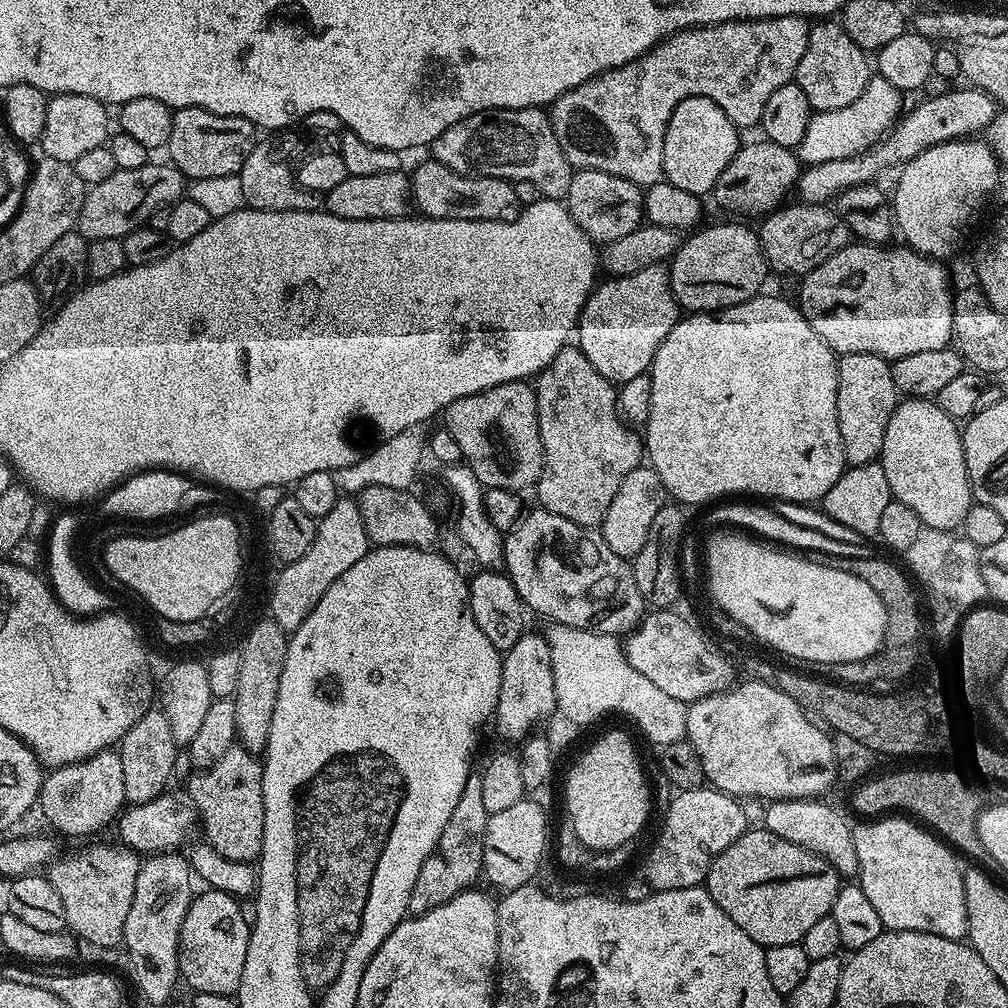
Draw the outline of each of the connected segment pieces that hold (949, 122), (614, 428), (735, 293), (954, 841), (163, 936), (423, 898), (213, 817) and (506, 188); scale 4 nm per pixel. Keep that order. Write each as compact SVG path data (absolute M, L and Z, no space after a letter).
M963 86L964 88L956 88L953 92L940 90L938 98L921 99L921 104L916 104L912 109L905 111L903 115L897 119L894 127L881 139L880 143L873 144L864 152L859 152L857 156L850 158L834 158L830 162L822 162L821 164L809 164L801 171L799 180L795 185L795 191L800 191L799 199L805 204L822 204L827 205L829 202L835 201L837 196L844 192L850 191L851 188L857 188L863 184L870 184L879 181L883 172L899 169L901 166L913 160L918 154L922 154L922 150L926 150L935 144L945 144L947 140L958 140L961 138L972 138L977 134L983 133L987 129L988 124L996 117L998 105L996 100L990 94L986 94L981 88L971 86Z
M575 343L564 345L558 354L535 377L534 387L538 402L538 426L544 451L544 469L540 481L534 486L534 493L539 507L548 512L558 514L562 518L570 518L570 522L578 522L578 526L596 528L606 518L606 510L610 502L614 502L614 494L618 494L618 486L622 486L622 478L630 474L630 470L641 467L646 456L646 444L639 431L633 430L620 418L616 408L617 385L611 380L602 378L594 366L590 366L590 358L582 354Z
M712 224L703 228L693 231L681 243L668 268L676 303L688 314L738 306L757 295L763 289L760 287L764 279L770 276L759 235L753 229L751 232L744 224Z
M904 768L901 772L884 772L865 779L852 796L852 808L860 818L880 818L885 814L903 814L923 827L931 830L937 837L943 838L957 853L968 856L984 856L984 847L976 833L976 819L986 807L984 792L975 788L968 780L963 780L956 772L943 772L940 768Z
M179 851L157 852L149 855L138 870L138 882L134 882L134 902L130 902L130 914L126 914L126 926L122 941L123 951L128 951L128 968L132 971L132 980L136 988L152 1004L164 1004L176 988L180 976L180 931L186 918L186 910L192 904L194 873L185 857Z
M479 774L468 777L466 786L462 786L462 795L450 814L450 822L446 830L438 838L434 850L422 862L422 870L418 870L418 878L414 882L414 890L410 890L408 911L412 914L429 912L454 898L458 894L469 891L476 879L481 879L484 866L484 831L488 825L486 797L482 795L482 778Z
M233 746L214 766L191 773L187 799L202 821L203 839L222 858L247 864L260 859L264 837L263 773L261 757L243 746Z
M425 159L425 164L417 166L410 172L412 181L412 202L421 217L430 220L498 220L509 215L511 208L517 207L514 183L502 178L490 178L489 176L463 176L446 166L442 166L437 160Z

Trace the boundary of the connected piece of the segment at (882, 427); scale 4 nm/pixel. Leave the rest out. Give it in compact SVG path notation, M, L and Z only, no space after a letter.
M878 354L840 356L838 370L838 434L842 434L844 459L849 465L870 464L880 459L882 438L898 403L892 366Z

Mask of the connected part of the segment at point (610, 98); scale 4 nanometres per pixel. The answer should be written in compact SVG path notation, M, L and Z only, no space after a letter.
M779 16L778 18L762 18L761 20L731 20L721 24L711 24L705 28L687 28L681 32L676 32L673 36L666 37L660 44L656 44L650 51L642 53L634 62L626 62L626 66L618 66L617 68L610 69L609 72L598 74L594 78L582 82L582 86L578 86L574 90L570 90L558 97L550 106L550 119L554 134L566 154L566 158L577 169L602 170L606 174L614 174L618 178L626 178L630 182L641 186L661 183L664 180L664 139L666 138L666 126L670 122L670 114L674 114L678 102L682 102L691 96L710 98L724 111L726 118L730 118L730 122L736 124L737 129L745 130L744 128L752 127L755 129L766 110L768 99L780 87L793 83L796 71L798 70L798 62L802 62L802 54L806 54L809 27L809 21L805 17Z

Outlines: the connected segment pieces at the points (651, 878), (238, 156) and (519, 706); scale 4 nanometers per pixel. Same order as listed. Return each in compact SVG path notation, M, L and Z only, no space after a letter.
M711 786L680 790L675 795L664 812L660 837L648 856L646 879L650 887L658 892L703 885L714 858L718 858L722 850L730 847L750 828L748 816L740 805L743 803L735 796L728 796Z
M177 108L172 114L170 138L166 145L167 159L189 181L235 176L257 139L256 125L246 118L223 116L201 108Z
M532 630L525 631L514 646L502 656L502 686L498 690L498 702L494 721L508 740L523 741L533 735L535 724L540 724L551 712L557 711L554 694L554 670L550 666L550 646L547 635L540 636Z

